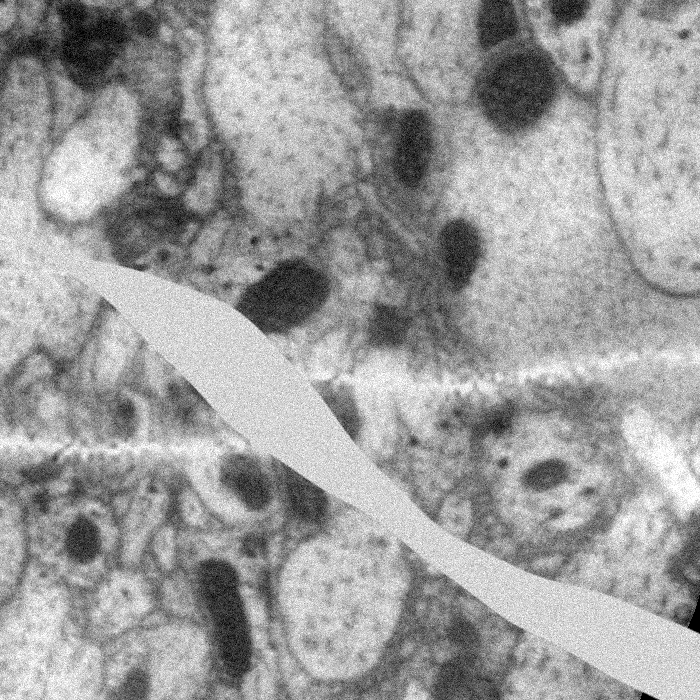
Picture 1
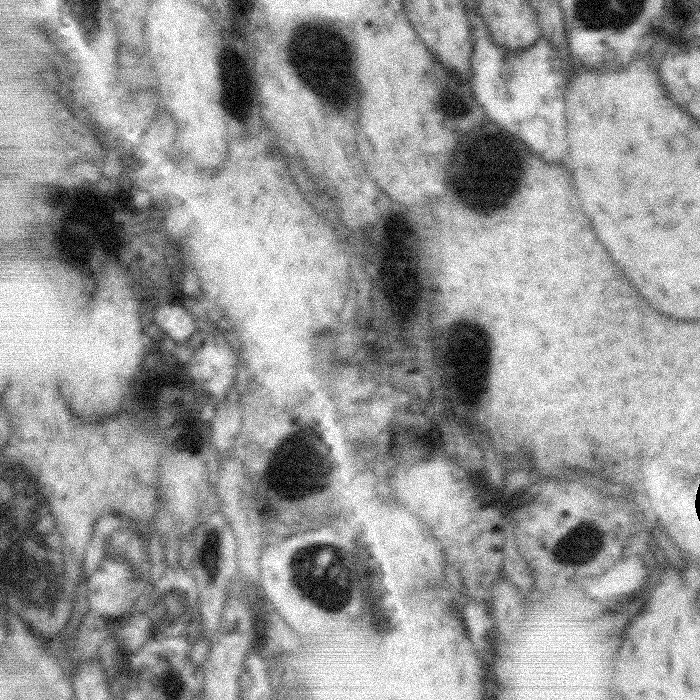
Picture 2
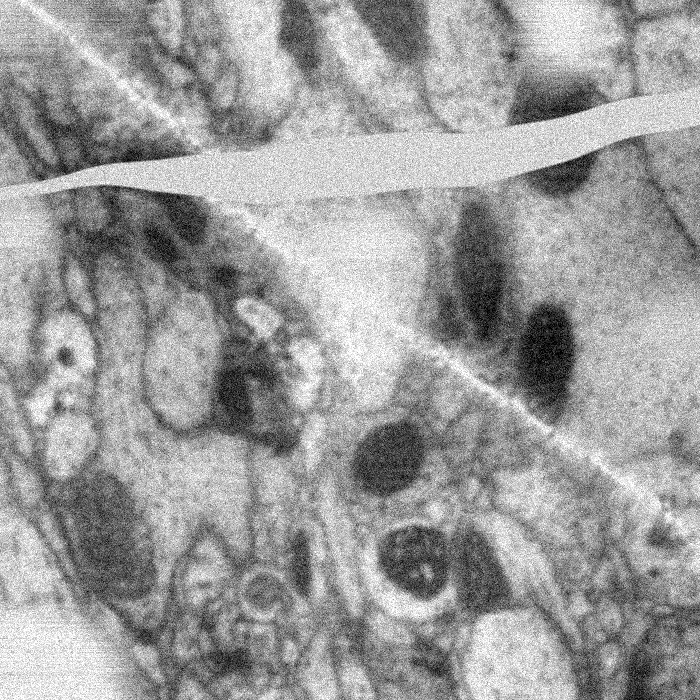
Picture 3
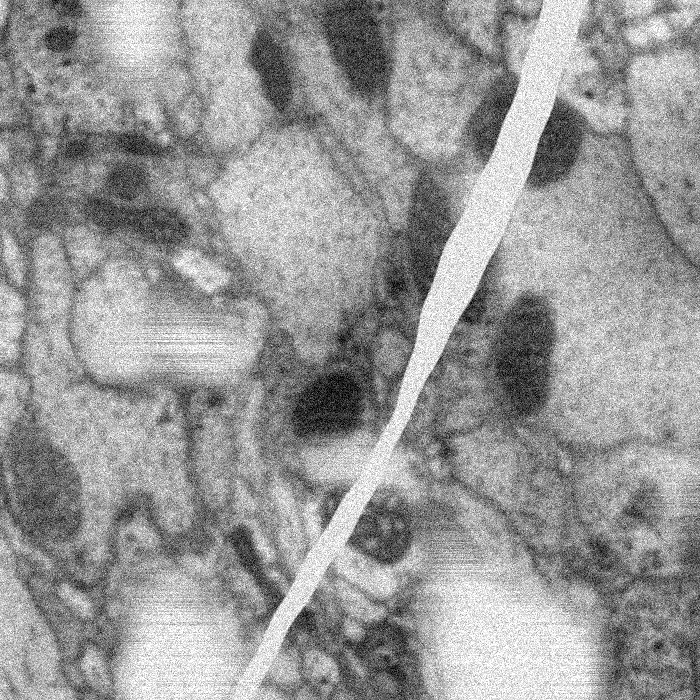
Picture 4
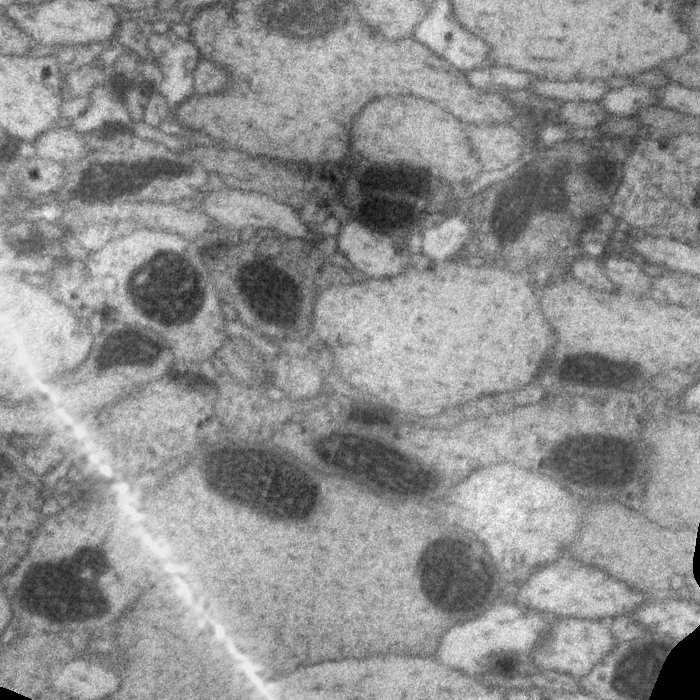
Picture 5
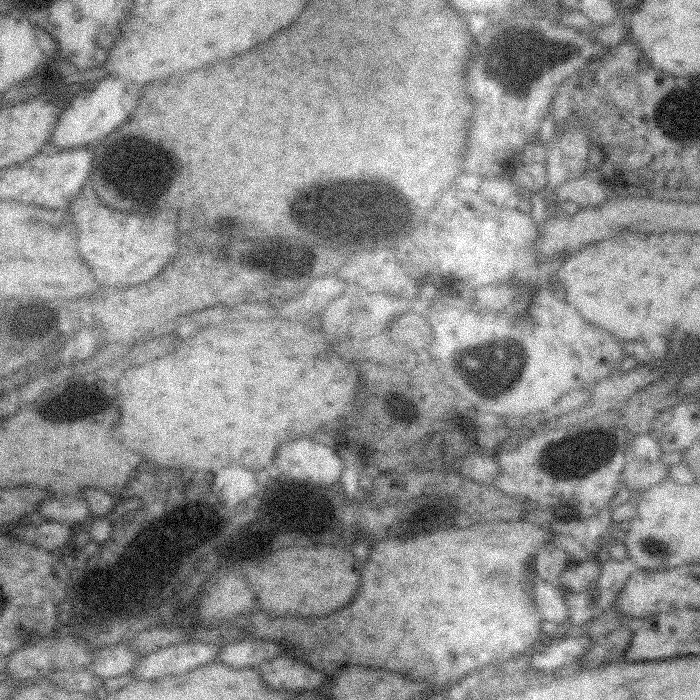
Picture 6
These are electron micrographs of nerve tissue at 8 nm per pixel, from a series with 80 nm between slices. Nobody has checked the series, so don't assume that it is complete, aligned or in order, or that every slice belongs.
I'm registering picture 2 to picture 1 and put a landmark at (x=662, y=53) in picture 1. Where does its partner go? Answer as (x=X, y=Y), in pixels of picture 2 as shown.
(x=619, y=91)

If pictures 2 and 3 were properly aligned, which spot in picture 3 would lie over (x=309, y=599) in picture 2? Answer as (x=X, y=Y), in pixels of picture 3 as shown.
(x=402, y=581)

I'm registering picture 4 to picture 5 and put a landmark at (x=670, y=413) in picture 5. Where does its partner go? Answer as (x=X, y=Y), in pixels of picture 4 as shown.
(x=289, y=6)

